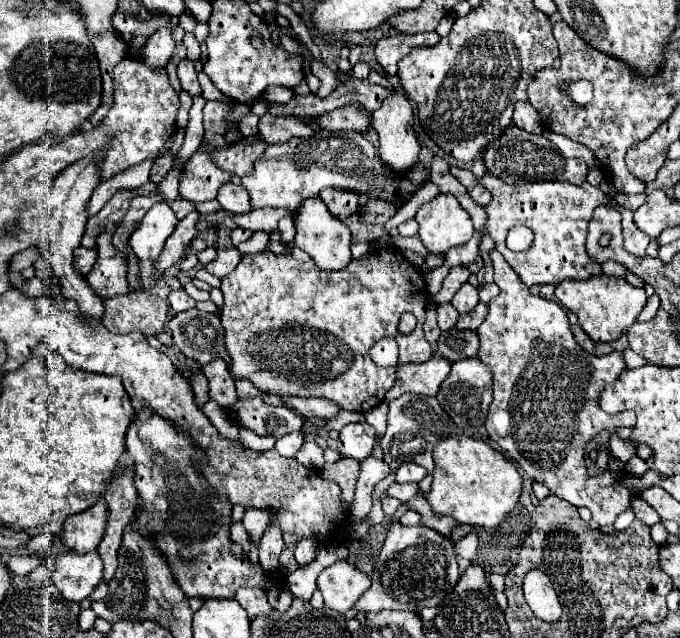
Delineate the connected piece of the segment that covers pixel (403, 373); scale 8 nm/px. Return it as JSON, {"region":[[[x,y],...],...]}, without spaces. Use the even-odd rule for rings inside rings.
{"region":[[[431,356],[423,364],[401,364],[397,366],[397,378],[385,400],[395,400],[405,392],[435,396],[441,382],[449,374],[449,362],[443,356]]]}

